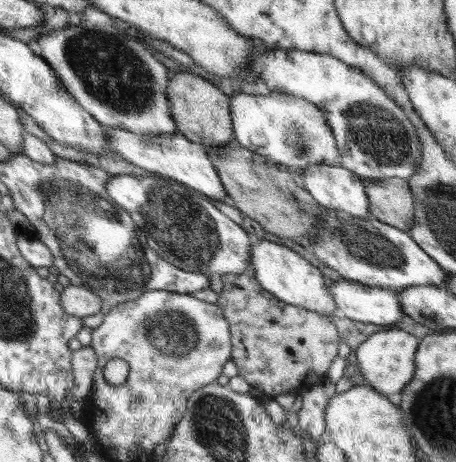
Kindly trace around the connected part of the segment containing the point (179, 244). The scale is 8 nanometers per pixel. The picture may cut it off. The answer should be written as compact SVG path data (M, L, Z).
M117 175L106 183L106 190L112 201L141 227L145 244L171 265L207 276L211 273L241 275L250 267L252 243L247 232L221 213L214 201L181 181L167 176Z

